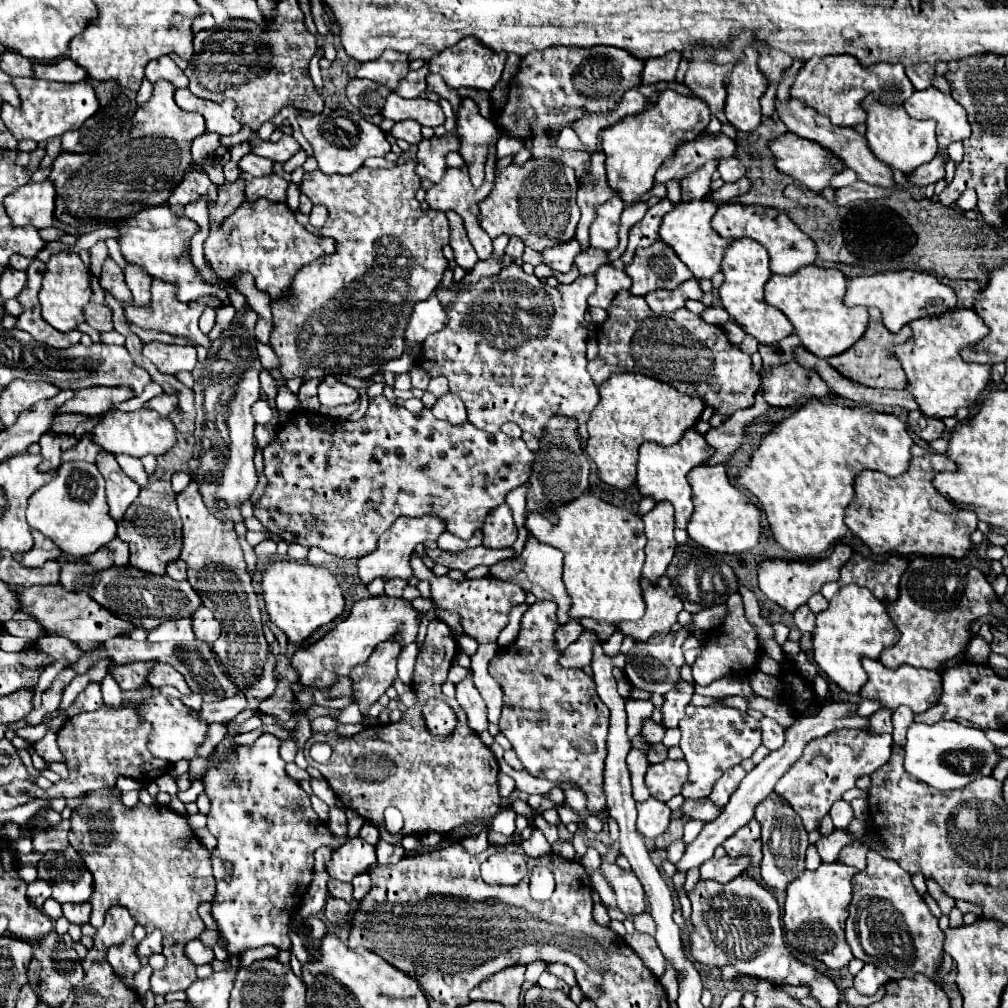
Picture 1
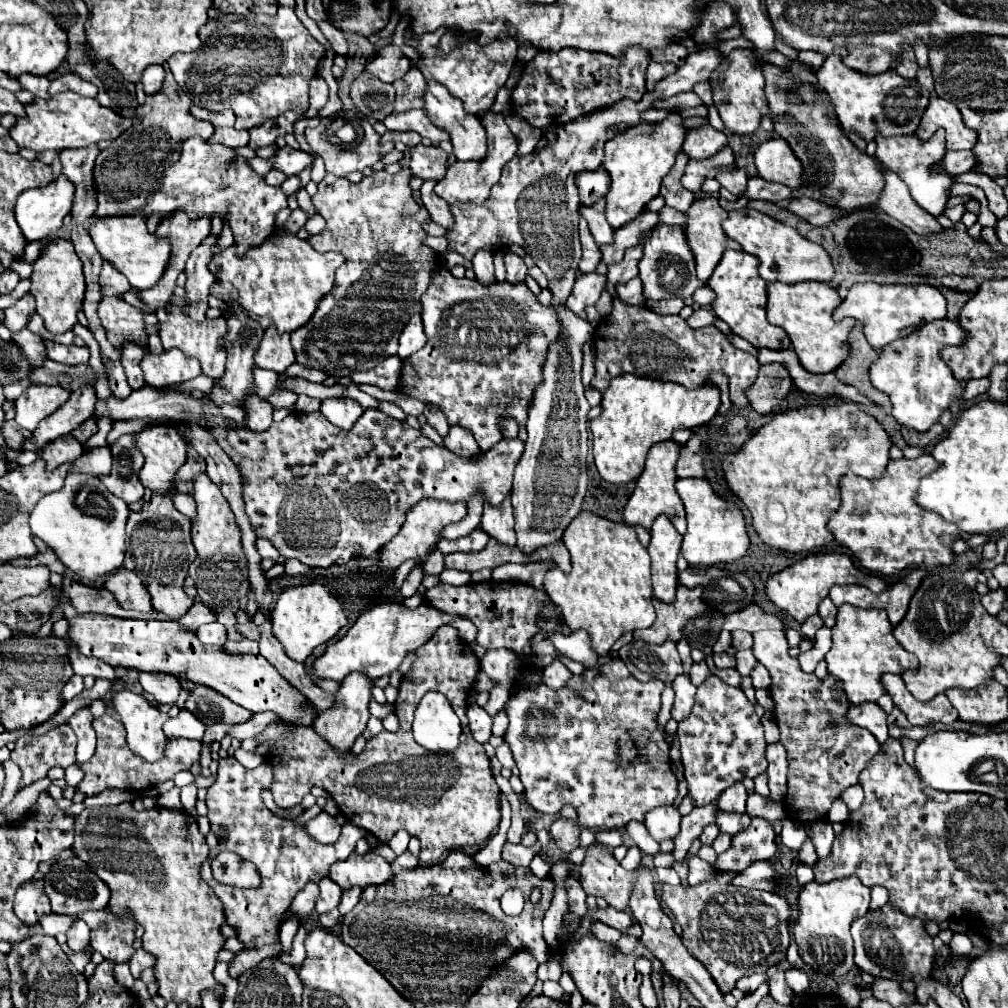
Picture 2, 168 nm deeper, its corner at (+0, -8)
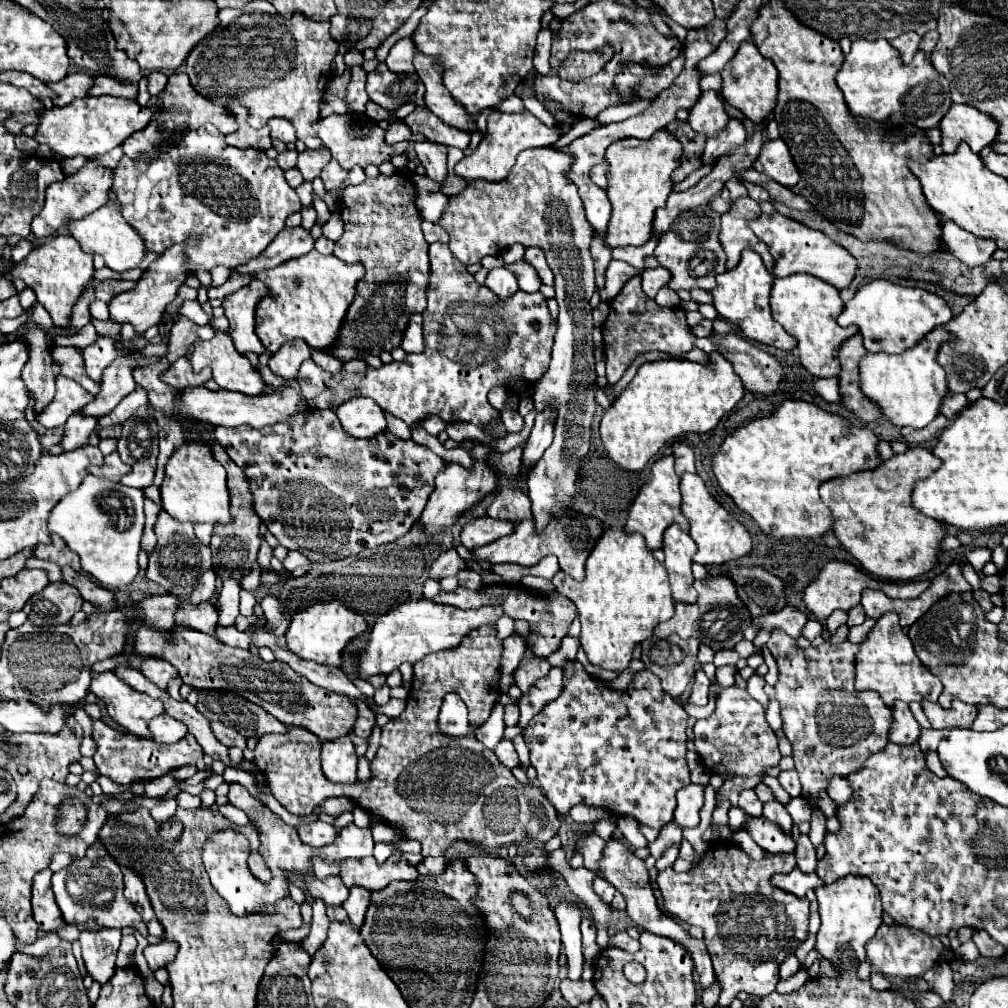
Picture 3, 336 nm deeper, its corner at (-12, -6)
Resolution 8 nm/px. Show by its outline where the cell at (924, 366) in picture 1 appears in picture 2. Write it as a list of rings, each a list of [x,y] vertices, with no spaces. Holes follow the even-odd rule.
[[[941,320],[917,328],[913,334],[909,334],[909,338],[891,342],[879,352],[879,358],[869,366],[869,378],[877,390],[889,396],[893,404],[891,414],[899,424],[917,432],[927,432],[951,402],[959,402],[965,382],[953,378],[951,370],[945,366],[945,362],[941,362],[939,352],[945,346],[959,346],[963,340],[965,332],[961,330],[959,322]]]

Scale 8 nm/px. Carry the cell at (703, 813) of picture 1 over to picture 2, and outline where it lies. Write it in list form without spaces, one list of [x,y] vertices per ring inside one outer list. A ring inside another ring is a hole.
[[[719,812],[719,814],[717,814],[717,824],[719,824],[721,832],[725,832],[725,834],[729,834],[729,836],[737,836],[739,832],[743,832],[743,830],[751,824],[751,816],[749,816],[749,814]]]

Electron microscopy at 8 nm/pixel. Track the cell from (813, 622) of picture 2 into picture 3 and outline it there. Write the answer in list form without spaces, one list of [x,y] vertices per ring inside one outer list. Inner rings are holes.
[[[837,610],[837,612],[833,612],[833,614],[827,618],[825,628],[827,628],[829,634],[835,634],[835,630],[837,630],[839,626],[843,626],[845,622],[847,622],[847,612],[845,612],[845,610]]]

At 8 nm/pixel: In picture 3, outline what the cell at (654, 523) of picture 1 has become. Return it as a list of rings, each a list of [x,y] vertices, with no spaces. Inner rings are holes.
[[[677,524],[669,526],[665,530],[663,538],[663,552],[665,552],[665,568],[669,572],[669,584],[673,590],[673,600],[683,604],[697,602],[697,592],[693,588],[693,554],[697,552],[697,546],[693,544],[693,538],[683,532]]]

